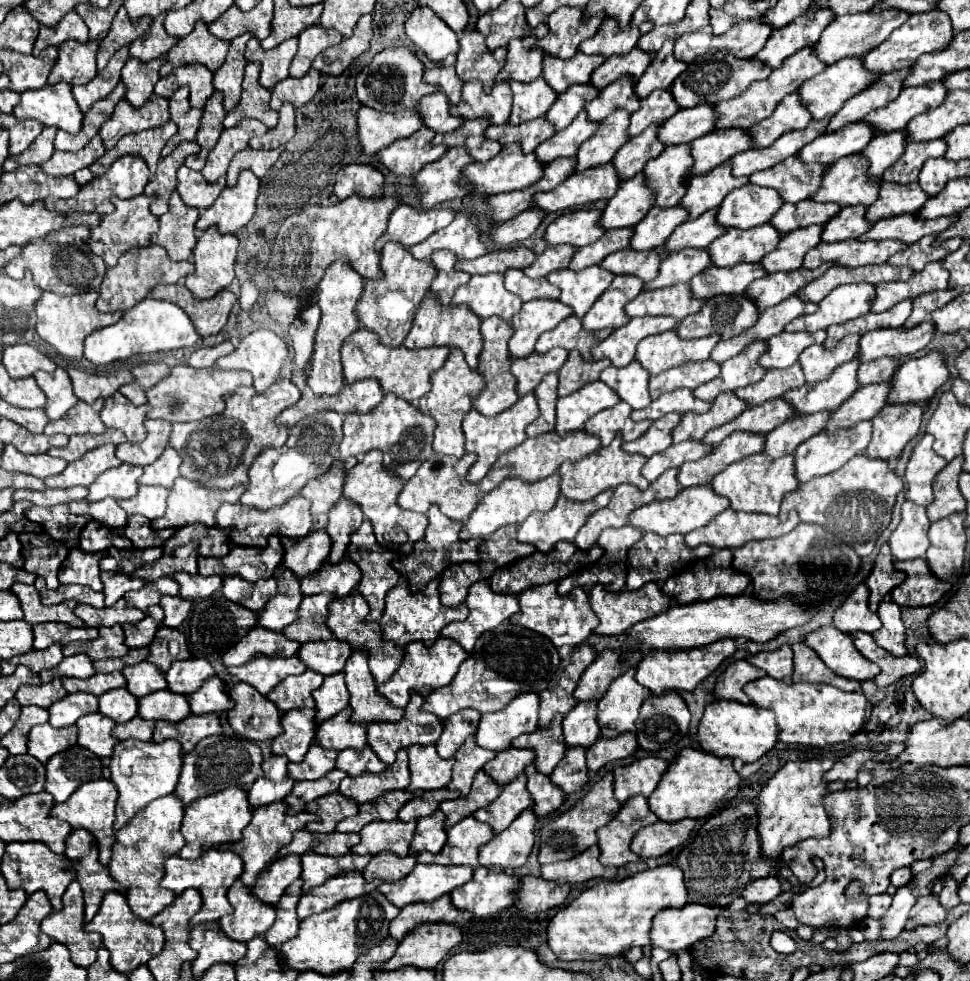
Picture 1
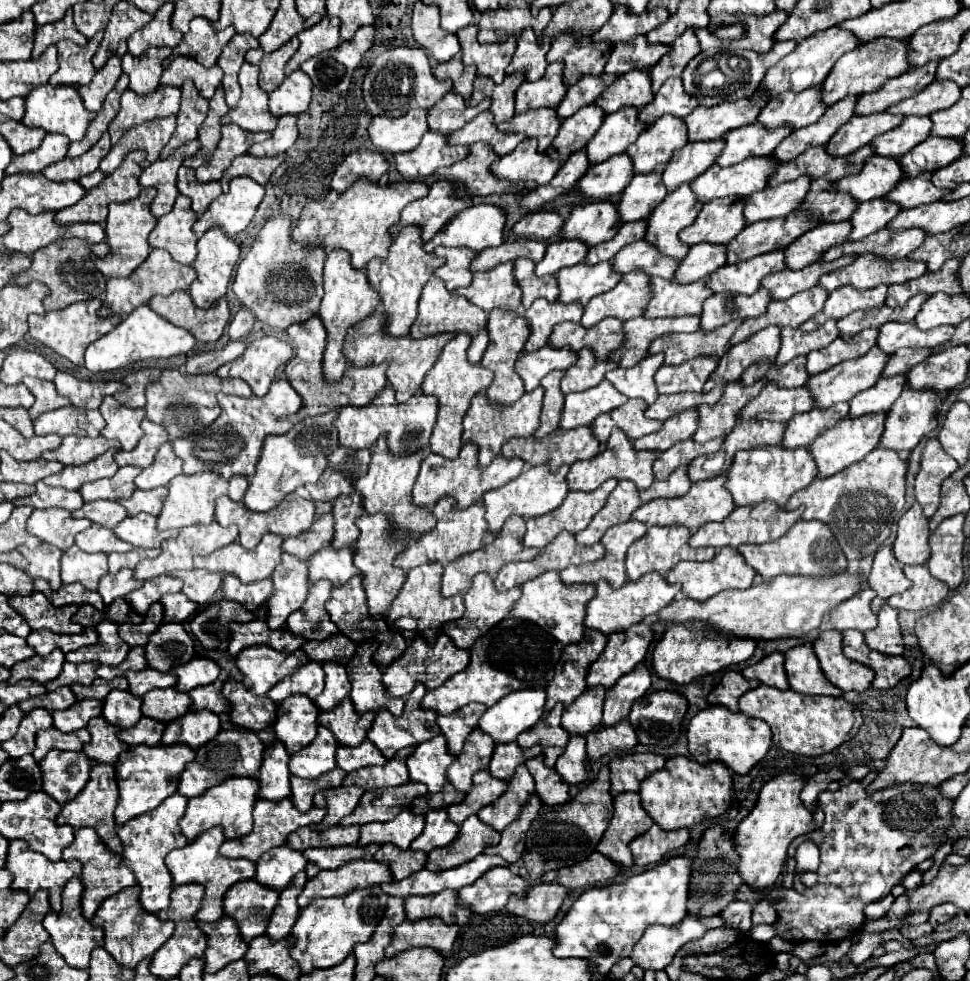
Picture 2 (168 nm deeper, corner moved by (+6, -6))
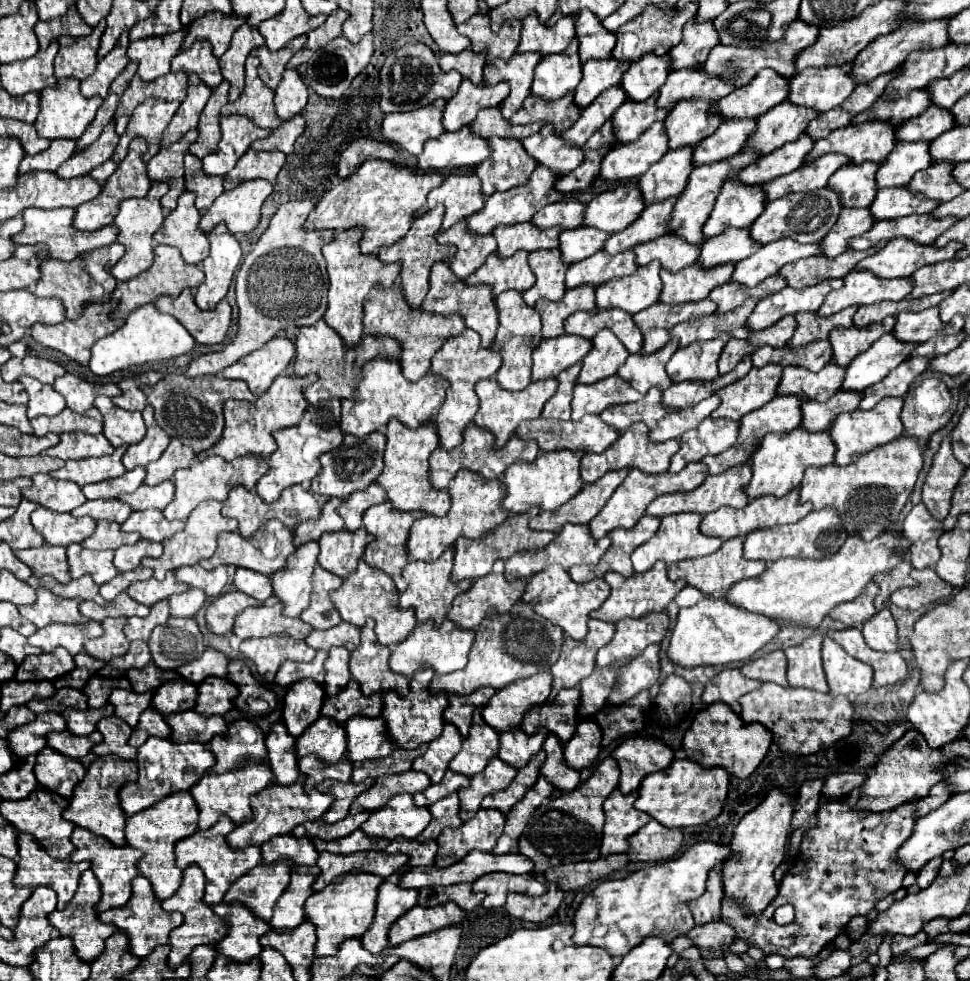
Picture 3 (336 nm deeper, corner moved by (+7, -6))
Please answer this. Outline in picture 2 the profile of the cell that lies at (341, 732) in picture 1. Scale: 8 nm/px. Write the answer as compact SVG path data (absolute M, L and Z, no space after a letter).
M346 697L338 707L332 711L324 711L318 717L322 727L328 727L342 747L358 747L366 739L366 729L374 721L374 713L358 715Z

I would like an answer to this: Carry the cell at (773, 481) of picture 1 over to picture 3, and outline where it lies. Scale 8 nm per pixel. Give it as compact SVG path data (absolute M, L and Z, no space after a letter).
M797 427L785 435L769 433L751 457L753 479L745 487L745 493L749 495L749 499L763 497L763 495L783 497L785 493L789 493L791 489L795 489L801 483L807 467L829 465L829 463L833 463L833 455L835 455L835 447L833 447L833 439L829 439L829 431L809 433L803 427Z

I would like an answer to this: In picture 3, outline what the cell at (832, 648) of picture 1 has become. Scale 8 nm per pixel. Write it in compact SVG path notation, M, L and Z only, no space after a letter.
M833 639L823 641L823 669L829 695L861 695L871 689L873 669L845 653Z

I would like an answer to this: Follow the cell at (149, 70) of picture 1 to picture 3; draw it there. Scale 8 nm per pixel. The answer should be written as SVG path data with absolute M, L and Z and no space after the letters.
M187 27L173 31L169 35L157 35L141 41L133 41L129 45L129 59L139 63L139 77L143 81L153 81L171 71L171 59L179 53L181 43L185 39Z

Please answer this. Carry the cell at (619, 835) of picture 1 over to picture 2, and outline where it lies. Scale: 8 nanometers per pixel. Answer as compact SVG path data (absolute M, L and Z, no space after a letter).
M622 793L614 797L612 821L598 843L598 851L622 867L632 865L632 853L628 849L630 841L646 833L652 827L652 819L642 809L638 793Z

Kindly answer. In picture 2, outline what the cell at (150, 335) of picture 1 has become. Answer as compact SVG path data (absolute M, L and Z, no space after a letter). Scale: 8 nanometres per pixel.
M148 305L136 307L124 321L114 327L110 333L100 337L98 341L90 343L86 349L86 369L92 373L100 371L114 371L118 367L126 367L134 361L142 359L164 359L164 357L174 357L180 353L190 351L196 345L196 339L190 331L184 327L176 327L170 321L162 319L156 315Z

